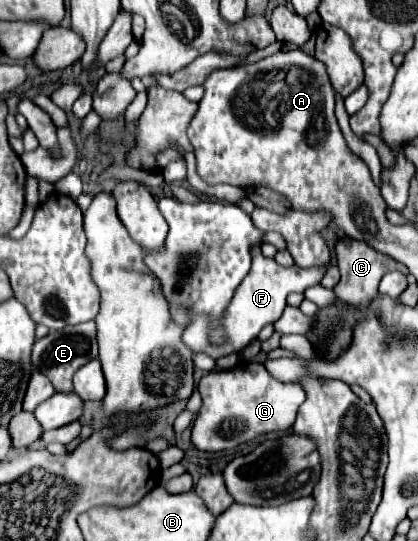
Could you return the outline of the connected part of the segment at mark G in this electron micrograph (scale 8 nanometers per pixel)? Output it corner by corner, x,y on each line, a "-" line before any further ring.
243,362
231,370
209,372
199,382
203,406
191,428
191,442
197,450
219,452
235,448
269,432
285,432
293,426
297,408
306,394
297,382
277,382
263,364

